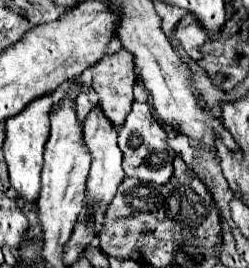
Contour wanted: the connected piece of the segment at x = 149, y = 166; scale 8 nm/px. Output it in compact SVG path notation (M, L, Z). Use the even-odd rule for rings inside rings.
M133 102L133 110L119 130L119 148L123 150L123 168L127 176L155 184L167 184L167 180L171 180L175 152L169 148L167 132L159 124L159 120L155 120L151 104Z

